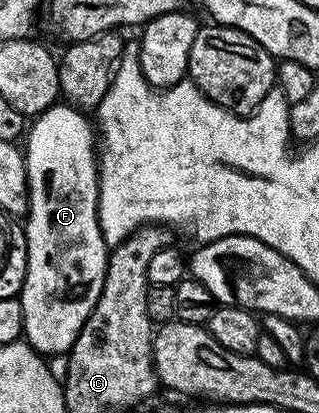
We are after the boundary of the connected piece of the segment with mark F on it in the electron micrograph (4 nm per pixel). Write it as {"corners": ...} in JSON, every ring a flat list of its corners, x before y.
{"corners":[[56,103,47,108,43,113,38,114,30,122,29,128,25,133,25,160,27,162,27,211,25,214,25,232,27,234,27,274,23,284,21,300,23,302,23,337,27,344,35,348,36,353,48,355,47,353,60,353,66,355,71,352,73,343,97,299,101,295,101,287,105,283,105,271,107,270,107,255,109,247,101,235,99,226,99,162,97,160,97,133,93,128,86,112,82,109,76,109,70,103]]}

